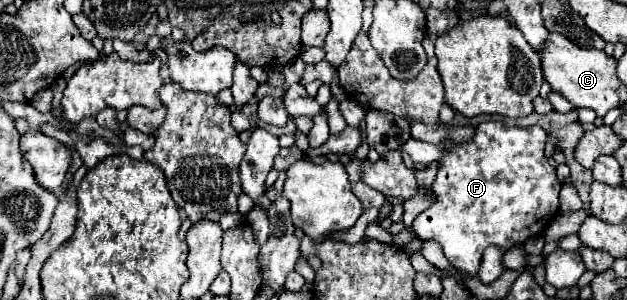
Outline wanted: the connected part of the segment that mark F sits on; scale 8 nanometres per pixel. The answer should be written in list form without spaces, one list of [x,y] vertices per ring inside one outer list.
[[[482,122],[474,128],[474,136],[470,142],[460,142],[460,144],[454,144],[454,142],[440,142],[438,146],[442,148],[442,160],[440,160],[440,166],[438,166],[438,174],[436,174],[436,180],[432,184],[432,192],[438,196],[436,204],[432,204],[430,208],[426,208],[412,224],[412,228],[416,228],[416,234],[420,240],[438,240],[442,250],[444,250],[444,256],[446,260],[456,268],[456,270],[462,270],[470,276],[478,276],[478,268],[480,268],[480,260],[482,260],[482,252],[494,244],[494,246],[508,246],[512,248],[512,244],[524,244],[526,238],[538,234],[538,232],[544,232],[546,224],[556,216],[558,212],[558,192],[560,192],[560,182],[556,178],[556,168],[550,166],[546,154],[544,154],[544,146],[546,146],[546,138],[548,134],[540,128],[540,126],[528,126],[528,128],[522,128],[522,126],[504,126],[502,122]]]

